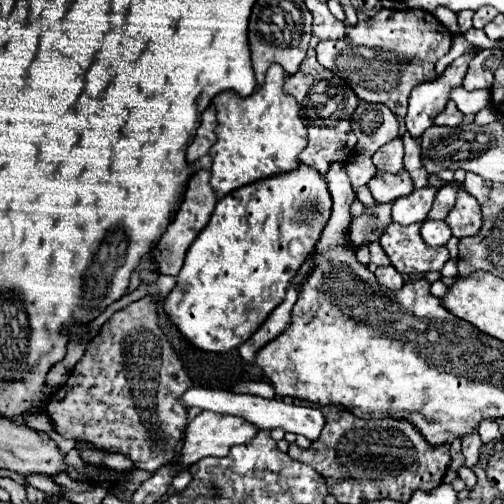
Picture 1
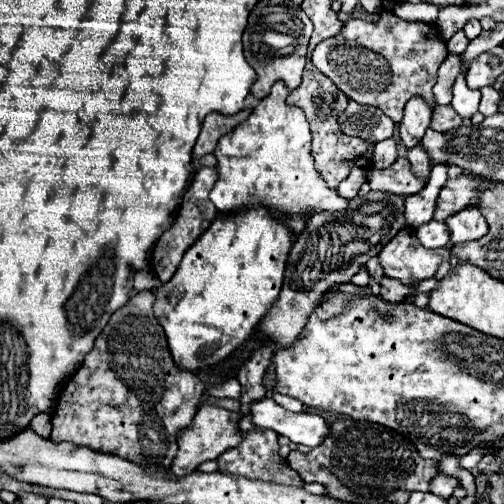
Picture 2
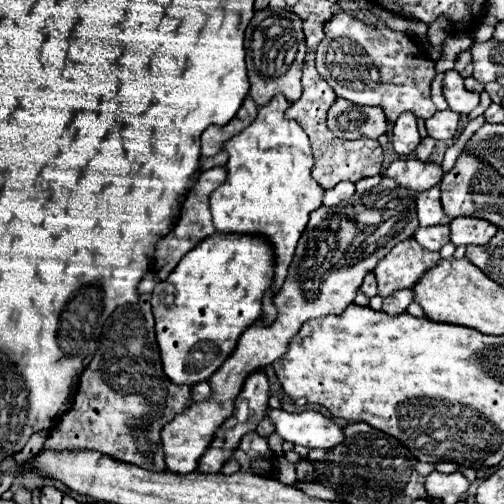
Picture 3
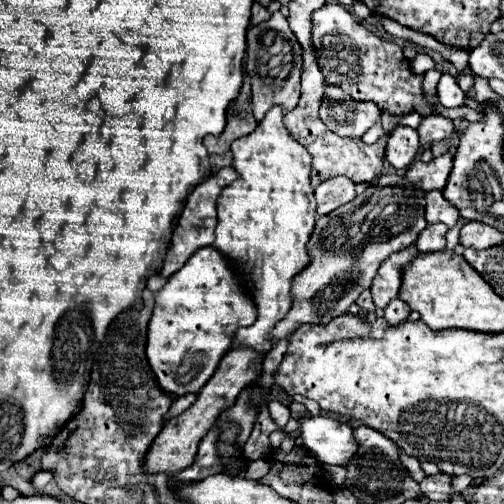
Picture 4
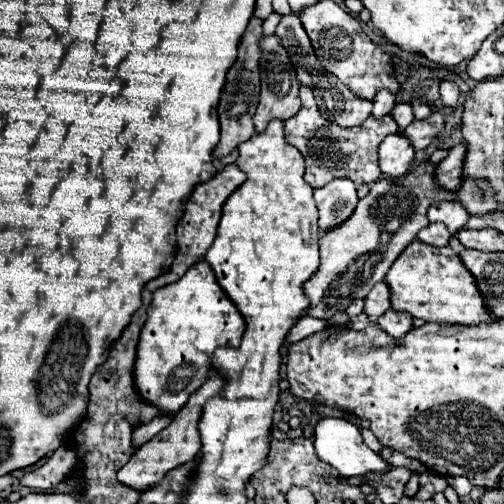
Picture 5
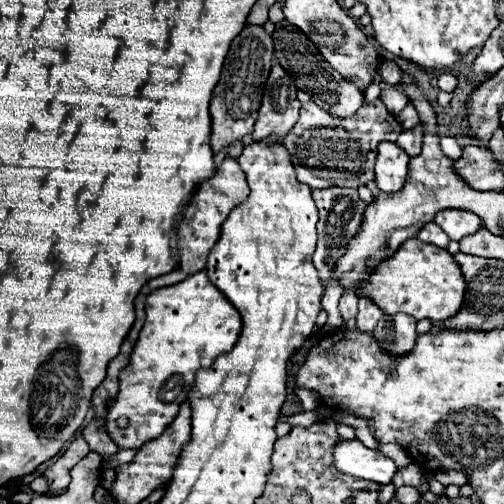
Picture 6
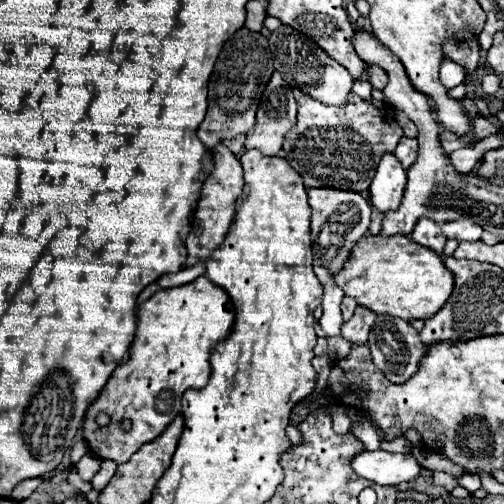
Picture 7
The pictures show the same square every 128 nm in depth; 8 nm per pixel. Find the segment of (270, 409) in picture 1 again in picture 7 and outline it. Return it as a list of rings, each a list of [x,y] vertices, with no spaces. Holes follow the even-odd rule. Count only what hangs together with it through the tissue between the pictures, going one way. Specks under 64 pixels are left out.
[[[364,450],[350,460],[352,470],[380,486],[410,482],[420,474],[420,464],[412,454],[390,454],[384,450]]]

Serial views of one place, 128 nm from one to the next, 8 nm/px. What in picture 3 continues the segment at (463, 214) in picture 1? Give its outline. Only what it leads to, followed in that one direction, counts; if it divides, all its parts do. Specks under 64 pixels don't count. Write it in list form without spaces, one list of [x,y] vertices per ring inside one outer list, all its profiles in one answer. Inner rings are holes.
[[[454,218],[450,222],[450,240],[454,246],[488,244],[496,234],[496,226],[482,218]]]

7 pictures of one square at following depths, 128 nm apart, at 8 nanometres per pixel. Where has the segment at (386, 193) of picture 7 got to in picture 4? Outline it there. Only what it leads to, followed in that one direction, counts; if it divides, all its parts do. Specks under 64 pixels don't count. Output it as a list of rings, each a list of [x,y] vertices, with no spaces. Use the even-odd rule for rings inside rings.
[[[396,126],[388,136],[386,158],[394,168],[408,168],[420,148],[418,132],[410,126]]]

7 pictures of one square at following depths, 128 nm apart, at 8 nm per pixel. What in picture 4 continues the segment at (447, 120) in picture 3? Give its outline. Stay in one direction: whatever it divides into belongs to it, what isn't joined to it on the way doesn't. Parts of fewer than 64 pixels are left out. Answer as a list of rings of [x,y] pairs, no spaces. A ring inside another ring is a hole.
[[[440,114],[426,116],[422,120],[422,124],[418,126],[418,134],[420,134],[422,144],[432,144],[432,142],[438,142],[438,140],[446,140],[446,138],[452,136],[452,132],[454,132],[454,122],[446,116],[440,116]]]

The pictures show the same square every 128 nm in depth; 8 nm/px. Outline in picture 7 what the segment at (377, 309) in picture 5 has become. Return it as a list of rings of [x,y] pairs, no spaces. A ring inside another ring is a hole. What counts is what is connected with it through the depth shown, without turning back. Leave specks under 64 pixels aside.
[[[358,306],[352,320],[344,322],[342,326],[342,336],[348,340],[348,342],[354,342],[354,344],[364,344],[368,340],[368,334],[370,334],[370,328],[376,320],[376,314],[364,306]]]

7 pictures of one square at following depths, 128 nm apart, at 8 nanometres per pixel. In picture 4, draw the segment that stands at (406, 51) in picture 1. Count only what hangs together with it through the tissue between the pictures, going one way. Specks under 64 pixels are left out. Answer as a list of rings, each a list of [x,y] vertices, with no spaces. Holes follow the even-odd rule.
[[[326,4],[324,8],[320,8],[312,14],[312,38],[314,38],[318,66],[324,72],[326,82],[330,86],[342,88],[346,94],[352,96],[352,100],[376,102],[380,106],[380,110],[384,110],[392,116],[398,116],[398,118],[402,118],[408,112],[418,112],[420,116],[434,114],[434,108],[432,108],[432,104],[428,102],[428,96],[422,90],[424,74],[414,74],[410,70],[410,64],[408,64],[402,48],[396,42],[382,40],[382,38],[374,36],[368,28],[358,24],[342,4]]]

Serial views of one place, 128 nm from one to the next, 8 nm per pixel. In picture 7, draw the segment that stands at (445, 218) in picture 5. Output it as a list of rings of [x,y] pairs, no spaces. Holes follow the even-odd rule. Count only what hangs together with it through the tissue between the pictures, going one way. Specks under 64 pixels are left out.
[[[460,218],[460,220],[452,220],[452,222],[444,222],[442,232],[444,232],[446,238],[458,240],[458,242],[462,242],[462,240],[480,240],[482,226],[478,226],[470,218]]]

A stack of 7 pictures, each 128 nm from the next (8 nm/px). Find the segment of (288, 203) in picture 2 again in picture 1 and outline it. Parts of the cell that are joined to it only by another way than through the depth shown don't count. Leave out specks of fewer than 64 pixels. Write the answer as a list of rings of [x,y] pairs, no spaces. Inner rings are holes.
[[[272,64],[266,72],[264,84],[250,96],[244,98],[232,90],[214,96],[212,104],[216,108],[218,126],[216,144],[208,150],[208,156],[212,158],[210,184],[218,198],[250,182],[274,176],[278,172],[288,172],[298,166],[298,154],[304,150],[304,144],[308,144],[308,132],[302,124],[298,102],[282,88],[284,78],[284,68],[280,68],[280,64]]]

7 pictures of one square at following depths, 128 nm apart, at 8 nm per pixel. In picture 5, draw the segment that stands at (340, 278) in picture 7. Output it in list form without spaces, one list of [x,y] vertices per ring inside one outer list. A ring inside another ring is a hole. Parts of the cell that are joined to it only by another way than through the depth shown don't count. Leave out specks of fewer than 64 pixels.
[[[414,240],[392,264],[390,272],[384,278],[390,284],[392,292],[392,308],[400,312],[408,312],[414,318],[422,318],[424,322],[436,324],[460,324],[460,326],[476,326],[490,324],[496,318],[488,312],[482,294],[478,292],[476,280],[472,272],[462,264],[460,256],[454,254],[450,246],[436,248],[428,244],[420,244]]]

